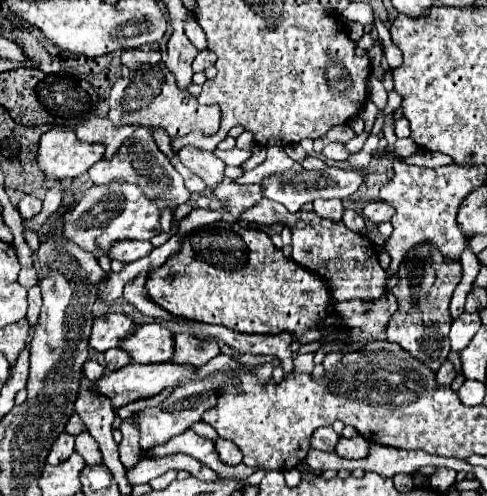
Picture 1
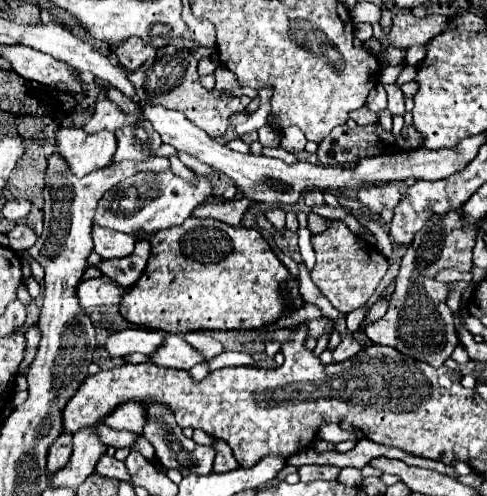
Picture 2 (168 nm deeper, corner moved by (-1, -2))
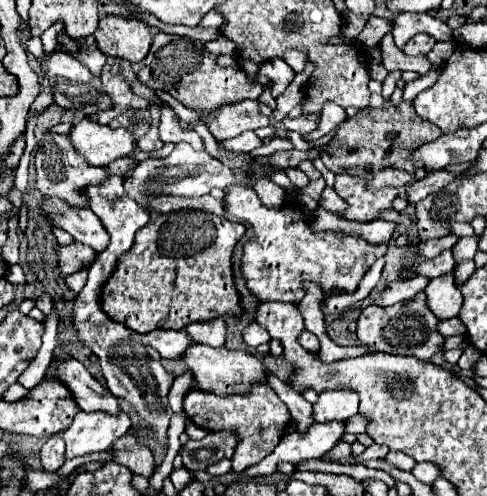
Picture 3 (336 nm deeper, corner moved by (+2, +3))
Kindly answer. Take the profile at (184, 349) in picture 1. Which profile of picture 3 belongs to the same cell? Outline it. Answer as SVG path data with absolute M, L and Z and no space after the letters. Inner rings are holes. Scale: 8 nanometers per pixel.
M212 319L208 323L190 323L186 331L190 339L196 343L210 347L224 347L224 337L226 337L224 319Z

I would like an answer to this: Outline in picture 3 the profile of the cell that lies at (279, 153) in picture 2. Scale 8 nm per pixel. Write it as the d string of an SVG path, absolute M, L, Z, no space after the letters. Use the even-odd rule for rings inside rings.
M246 131L244 135L238 135L238 137L234 137L234 139L226 139L226 141L222 141L222 143L224 143L226 149L230 149L230 151L234 151L234 153L242 153L242 151L244 151L244 153L250 153L252 149L262 147L262 139L258 139L254 131Z

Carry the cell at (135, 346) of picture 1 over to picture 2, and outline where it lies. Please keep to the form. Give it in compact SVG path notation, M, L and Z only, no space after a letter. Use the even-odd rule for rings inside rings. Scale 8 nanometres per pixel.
M165 334L165 344L155 354L151 354L151 362L155 362L157 366L189 370L195 364L207 362L207 358L203 358L201 352L195 352L195 348L191 348L191 344L183 340L183 336Z

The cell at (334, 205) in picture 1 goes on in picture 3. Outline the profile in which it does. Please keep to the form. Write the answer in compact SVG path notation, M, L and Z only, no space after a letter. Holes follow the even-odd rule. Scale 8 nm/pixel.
M296 167L296 169L286 169L286 175L288 175L288 179L296 185L296 187L306 187L308 183L310 183L310 179Z

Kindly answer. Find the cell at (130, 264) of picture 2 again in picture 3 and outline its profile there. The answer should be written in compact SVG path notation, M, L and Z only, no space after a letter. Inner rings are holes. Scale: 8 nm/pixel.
M82 243L58 247L58 261L60 261L60 273L70 275L84 267L90 267L96 261L96 251L92 251L90 247L84 247Z

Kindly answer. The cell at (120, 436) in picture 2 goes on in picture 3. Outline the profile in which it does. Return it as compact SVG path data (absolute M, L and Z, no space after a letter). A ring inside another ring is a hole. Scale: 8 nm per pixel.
M126 433L114 443L114 459L128 467L132 473L150 477L154 473L154 455L146 445L136 443L136 437Z

